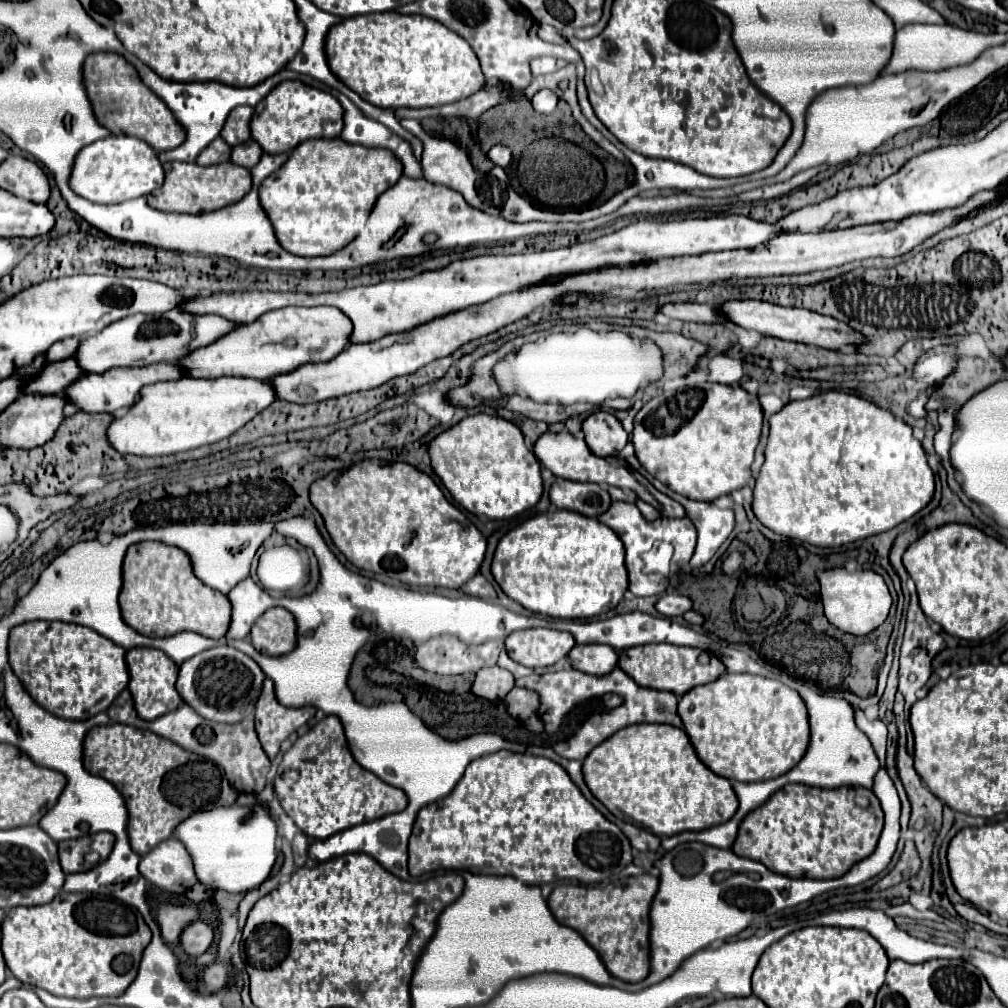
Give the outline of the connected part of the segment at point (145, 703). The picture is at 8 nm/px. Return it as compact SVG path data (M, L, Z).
M131 648L131 650L127 650L125 660L127 660L127 668L129 668L127 688L131 692L135 710L143 720L155 720L167 712L173 712L181 704L181 696L175 688L179 666L171 658L167 658L161 650L157 650L157 648Z

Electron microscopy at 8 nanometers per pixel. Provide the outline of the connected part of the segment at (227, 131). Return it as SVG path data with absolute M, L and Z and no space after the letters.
M239 106L235 110L231 110L231 114L225 120L225 126L221 130L221 138L225 138L225 142L229 146L237 146L245 140L249 140L249 120L251 120L253 108L249 106Z

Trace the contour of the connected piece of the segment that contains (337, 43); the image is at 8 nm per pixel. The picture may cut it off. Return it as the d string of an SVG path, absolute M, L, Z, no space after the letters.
M383 12L345 18L325 38L331 72L365 102L379 108L425 108L457 102L485 84L479 60L469 44L427 16Z

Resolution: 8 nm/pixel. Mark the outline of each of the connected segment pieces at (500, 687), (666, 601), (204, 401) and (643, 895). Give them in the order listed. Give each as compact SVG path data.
M491 666L491 668L477 670L471 690L475 696L495 700L495 698L505 698L507 692L513 688L513 684L515 684L515 678L511 672L499 666Z
M669 594L669 596L661 596L655 604L657 612L661 612L663 616L681 616L683 612L691 610L691 600L679 594Z
M179 378L145 386L127 414L117 416L107 428L109 444L121 454L169 456L205 444L215 444L235 434L253 416L275 402L273 388L249 378Z
M651 874L619 878L605 888L561 884L549 894L547 904L563 926L577 930L587 940L611 976L641 982L649 974L649 906L657 888L659 880Z

